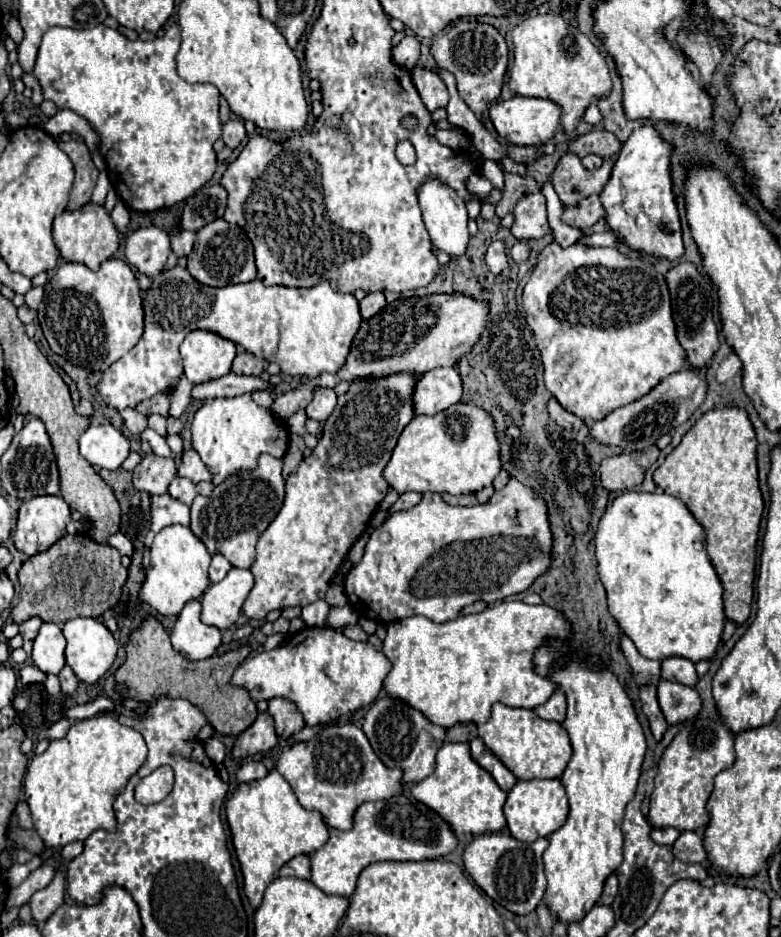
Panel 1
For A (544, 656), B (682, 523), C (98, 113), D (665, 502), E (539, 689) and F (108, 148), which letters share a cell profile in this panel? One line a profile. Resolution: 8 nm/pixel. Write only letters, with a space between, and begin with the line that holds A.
A
B D
C F
E

